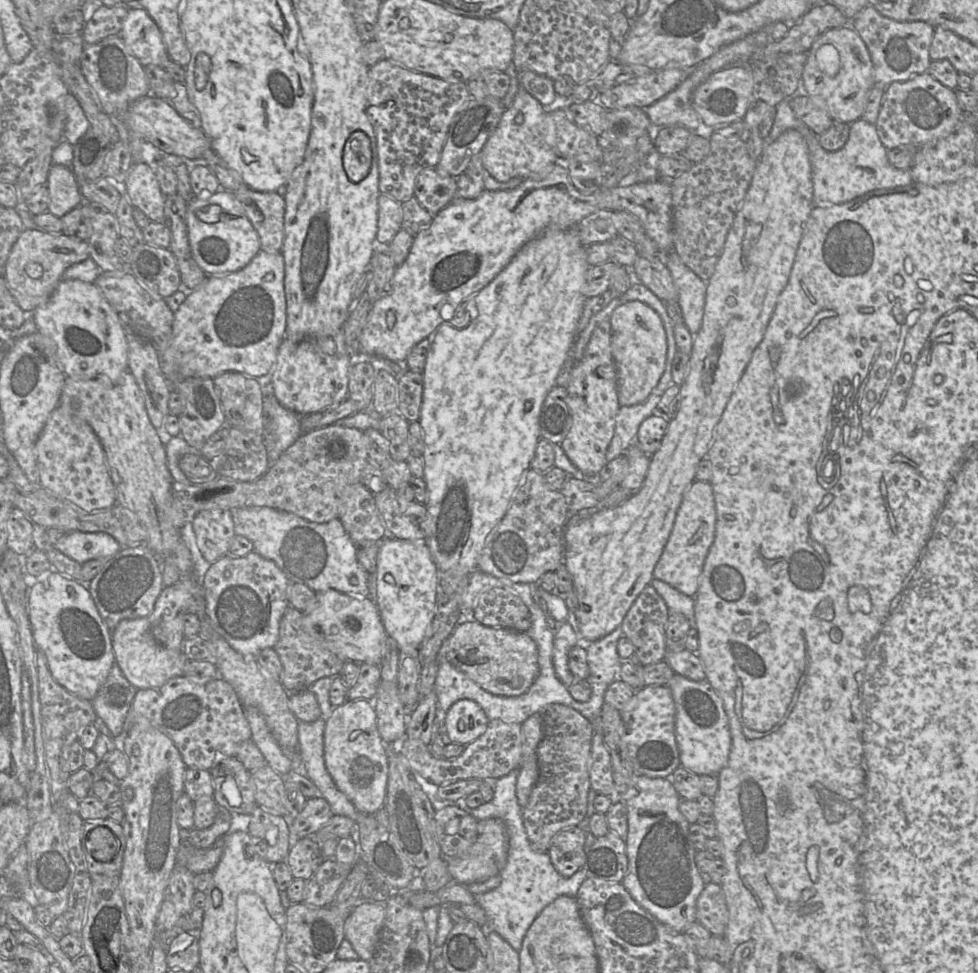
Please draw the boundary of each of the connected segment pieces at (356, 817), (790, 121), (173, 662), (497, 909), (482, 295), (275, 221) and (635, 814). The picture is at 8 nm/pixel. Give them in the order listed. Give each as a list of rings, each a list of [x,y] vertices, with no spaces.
[[[323,677],[315,681],[311,684],[307,689],[309,689],[316,697],[320,709],[321,709],[321,717],[312,722],[305,722],[298,720],[298,749],[295,754],[301,756],[304,770],[306,776],[311,779],[311,781],[315,784],[318,790],[321,792],[321,798],[324,798],[333,813],[333,815],[346,816],[351,818],[357,823],[360,823],[364,818],[364,815],[359,812],[349,798],[341,792],[329,772],[326,769],[325,761],[324,761],[324,730],[326,721],[329,718],[329,709],[330,709],[330,701],[327,696],[326,687],[324,685],[327,684],[327,677]]]
[[[782,101],[776,107],[776,115],[766,142],[776,140],[787,130],[799,131],[807,141],[812,169],[814,206],[836,205],[849,202],[879,189],[894,189],[914,183],[910,169],[898,169],[890,164],[887,149],[881,143],[875,125],[862,119],[849,125],[849,137],[838,151],[829,152],[821,147],[818,135],[806,127],[793,113],[789,102]]]
[[[147,617],[121,621],[113,630],[112,645],[116,664],[137,689],[157,688],[172,678],[182,676],[189,661],[180,650],[167,649],[154,639]]]
[[[511,771],[495,780],[491,801],[477,808],[465,810],[477,820],[496,818],[503,822],[507,839],[508,854],[500,873],[500,884],[495,889],[475,896],[488,920],[488,929],[506,940],[516,951],[522,947],[524,936],[539,913],[559,896],[575,897],[581,884],[587,879],[585,869],[569,877],[563,877],[553,867],[547,852],[536,852],[529,844],[523,824],[522,810],[516,797],[517,771]]]
[[[575,227],[548,232],[525,244],[485,288],[461,304],[450,322],[442,324],[430,337],[430,348],[422,372],[423,394],[419,423],[424,432],[423,479],[429,493],[426,504],[427,518],[424,521],[424,540],[440,572],[471,573],[477,568],[484,544],[502,520],[514,493],[525,474],[531,469],[531,461],[540,440],[539,415],[543,402],[551,389],[556,386],[563,367],[567,366],[568,355],[579,333],[579,321],[587,299],[585,274],[589,267],[587,247],[580,242]]]
[[[252,188],[231,191],[256,230],[261,248],[281,252],[285,239],[286,202],[282,192]]]
[[[634,776],[625,796],[628,812],[628,834],[625,841],[628,868],[620,882],[631,897],[655,918],[678,932],[696,922],[697,899],[705,887],[705,880],[696,862],[696,849],[689,839],[690,823],[679,811],[681,798],[666,778]]]

